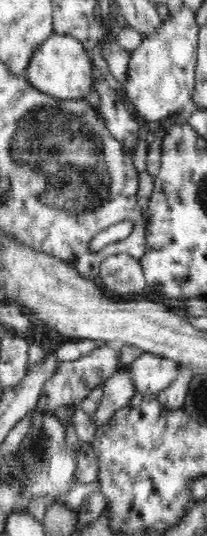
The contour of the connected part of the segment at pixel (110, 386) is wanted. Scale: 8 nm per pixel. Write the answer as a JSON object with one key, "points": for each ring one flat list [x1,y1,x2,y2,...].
{"points":[[122,367,121,370,117,370,111,375,103,384,103,398,101,398,101,404,99,408,95,410,95,414,91,417,91,420,98,426,109,422,109,419,113,417,113,414,117,410,121,410,123,406,127,406,127,402,133,398,133,394,136,393,135,385,132,378,129,376,128,371]]}

